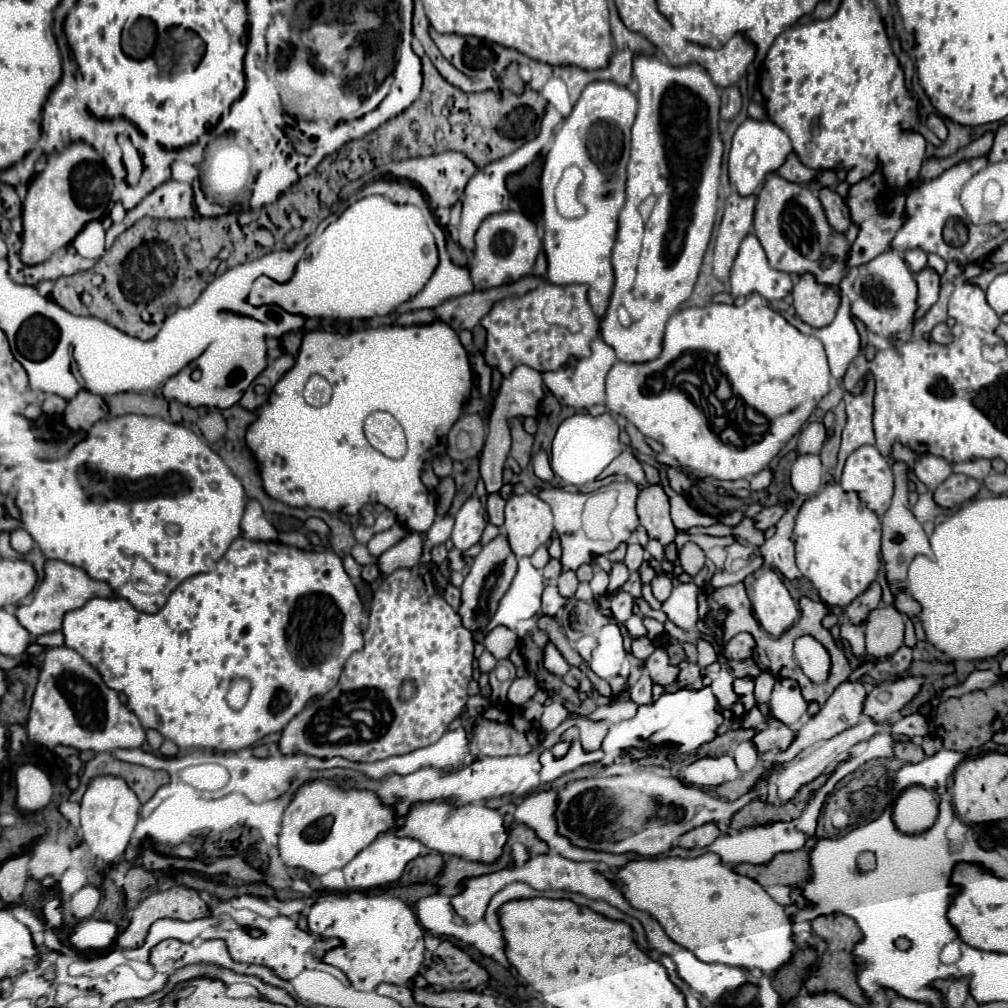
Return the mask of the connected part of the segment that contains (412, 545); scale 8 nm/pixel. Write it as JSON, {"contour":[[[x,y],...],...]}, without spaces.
{"contour":[[[409,532],[403,540],[391,546],[387,552],[379,556],[379,570],[383,574],[391,574],[397,568],[413,568],[419,564],[423,550],[423,536],[417,532]]]}

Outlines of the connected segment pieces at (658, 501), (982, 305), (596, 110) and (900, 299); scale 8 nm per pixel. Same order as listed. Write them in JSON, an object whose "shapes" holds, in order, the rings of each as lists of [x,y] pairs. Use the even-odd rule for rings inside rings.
{"shapes":[[[[647,486],[637,500],[637,516],[651,540],[659,540],[663,546],[675,540],[675,526],[669,518],[669,498],[661,486]]],[[[961,282],[953,288],[947,306],[947,318],[959,322],[961,326],[981,328],[991,332],[1001,322],[997,312],[987,304],[985,292],[971,282]]],[[[591,82],[583,94],[579,96],[577,104],[573,106],[573,112],[569,114],[567,120],[563,120],[561,128],[555,132],[553,144],[549,152],[545,154],[545,164],[543,164],[543,174],[541,174],[541,198],[543,198],[543,222],[545,222],[545,254],[547,254],[547,278],[553,284],[587,284],[589,290],[589,302],[593,312],[603,320],[609,298],[611,298],[611,288],[613,288],[613,266],[611,266],[611,250],[615,244],[615,234],[617,234],[617,216],[619,210],[625,204],[625,182],[627,182],[627,160],[629,160],[629,150],[631,150],[631,124],[635,122],[635,112],[637,112],[637,96],[631,94],[625,86],[617,86],[613,82]],[[567,166],[579,166],[583,170],[583,182],[579,186],[579,200],[587,206],[587,212],[581,218],[569,220],[563,218],[553,202],[553,190],[557,182],[561,180],[561,174]]],[[[887,250],[869,264],[861,266],[853,288],[857,292],[857,300],[853,302],[851,312],[867,328],[869,324],[887,324],[887,328],[893,330],[893,334],[899,340],[907,340],[907,336],[911,336],[911,328],[913,328],[911,320],[913,320],[913,312],[917,310],[917,282],[899,252]],[[879,308],[881,308],[881,320],[879,320]]]]}

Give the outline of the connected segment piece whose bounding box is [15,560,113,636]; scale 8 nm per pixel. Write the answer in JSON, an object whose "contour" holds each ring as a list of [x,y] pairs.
{"contour":[[[47,560],[44,566],[44,578],[33,596],[33,602],[29,606],[21,606],[17,608],[17,620],[33,634],[49,634],[49,632],[57,632],[61,630],[61,622],[63,622],[63,614],[75,608],[81,608],[91,596],[113,596],[111,588],[103,582],[95,582],[91,580],[85,570],[59,562],[59,560]]]}

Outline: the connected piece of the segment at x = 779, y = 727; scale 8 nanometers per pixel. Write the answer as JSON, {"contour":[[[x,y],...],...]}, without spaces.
{"contour":[[[769,718],[767,720],[767,728],[759,730],[755,734],[753,742],[755,742],[755,746],[757,746],[759,752],[769,752],[775,746],[779,746],[781,750],[785,750],[793,742],[793,738],[795,738],[795,734],[785,724],[781,724],[775,718]]]}

